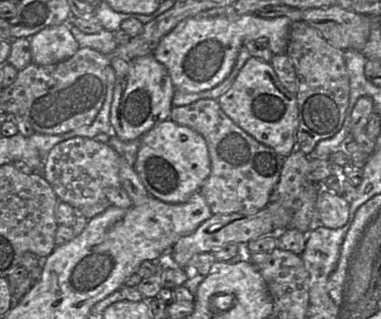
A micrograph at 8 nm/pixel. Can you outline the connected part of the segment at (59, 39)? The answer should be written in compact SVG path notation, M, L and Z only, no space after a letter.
M66 23L45 27L29 37L32 63L50 65L72 57L80 48Z

